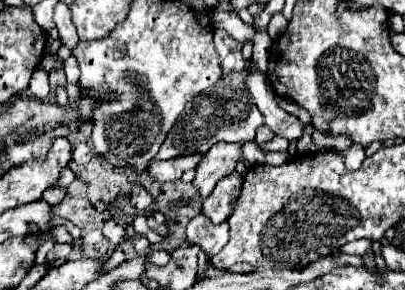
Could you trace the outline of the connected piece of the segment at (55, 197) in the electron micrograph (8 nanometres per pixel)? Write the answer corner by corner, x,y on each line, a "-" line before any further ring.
53,187
45,190
42,198
45,201
47,201
49,204
55,206
63,200
63,198
65,197
65,194
66,194
66,189

